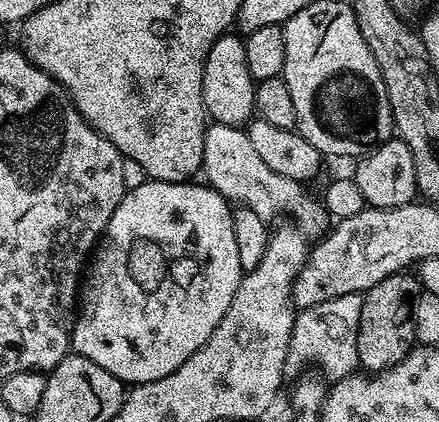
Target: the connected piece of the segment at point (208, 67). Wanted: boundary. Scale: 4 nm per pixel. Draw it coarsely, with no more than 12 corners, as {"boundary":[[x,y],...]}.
{"boundary":[[222,35],[204,54],[201,99],[218,125],[244,126],[257,90],[245,42]]}

